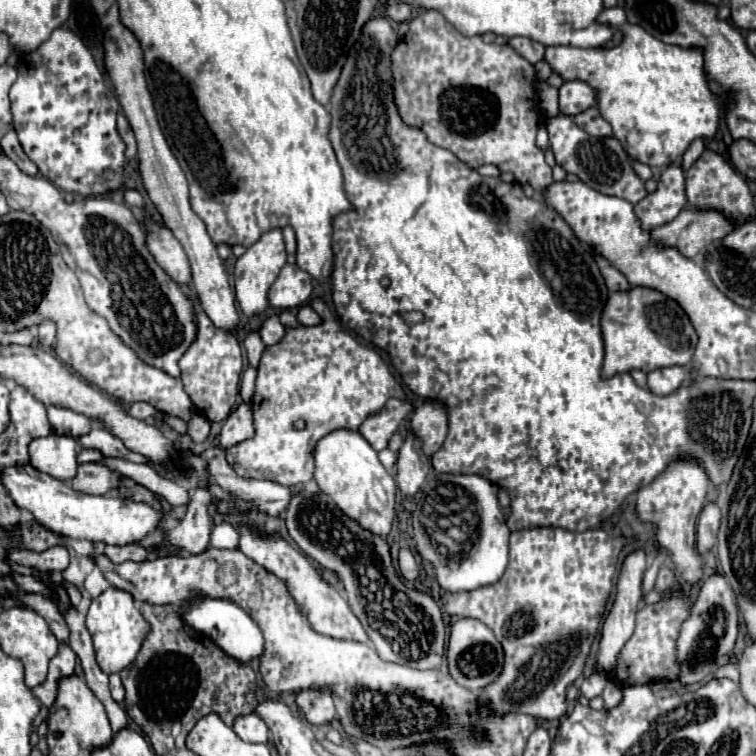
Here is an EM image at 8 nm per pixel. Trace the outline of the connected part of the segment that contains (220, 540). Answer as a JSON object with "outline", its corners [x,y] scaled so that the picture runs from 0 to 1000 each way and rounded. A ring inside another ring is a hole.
{"outline":[[[291,692],[280,700],[278,708],[278,721],[280,724],[299,724],[299,726],[312,726],[315,724],[315,705],[304,692]]]}

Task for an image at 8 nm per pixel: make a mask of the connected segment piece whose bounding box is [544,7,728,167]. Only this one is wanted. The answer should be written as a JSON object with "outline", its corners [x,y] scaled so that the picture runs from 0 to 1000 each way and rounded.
{"outline":[[[820,9],[799,12],[791,20],[791,28],[804,33],[812,41],[823,44],[823,54],[815,62],[722,62],[720,81],[728,86],[733,97],[738,97],[746,107],[770,104],[780,110],[786,120],[791,120],[791,147],[807,163],[810,179],[823,189],[831,208],[860,221],[881,221],[892,213],[899,213],[910,192],[921,181],[942,181],[950,173],[950,163],[958,152],[958,139],[963,134],[960,126],[944,126],[934,112],[931,99],[931,70],[929,65],[902,65],[894,60],[881,60],[873,52],[862,49],[844,33],[833,33]]]}

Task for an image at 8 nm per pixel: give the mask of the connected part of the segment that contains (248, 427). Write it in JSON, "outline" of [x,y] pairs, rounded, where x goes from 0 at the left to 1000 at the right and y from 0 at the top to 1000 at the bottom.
{"outline":[[[317,533],[304,552],[296,557],[294,570],[291,570],[291,591],[302,594],[315,589],[317,583],[328,581],[336,575],[336,562],[333,562],[333,541],[328,533]]]}

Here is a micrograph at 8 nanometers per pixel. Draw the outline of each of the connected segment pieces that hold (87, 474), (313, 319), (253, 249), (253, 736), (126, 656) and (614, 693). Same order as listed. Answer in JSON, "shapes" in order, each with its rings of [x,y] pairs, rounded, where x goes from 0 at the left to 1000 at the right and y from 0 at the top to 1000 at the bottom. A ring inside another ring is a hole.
{"shapes":[[[[111,612],[103,618],[101,631],[93,642],[101,649],[114,649],[116,655],[143,655],[151,652],[159,639],[159,628],[130,612]]],[[[399,403],[392,414],[392,422],[394,422],[397,430],[421,430],[423,427],[421,414],[410,403]]],[[[373,303],[352,306],[336,324],[325,329],[320,340],[315,340],[310,353],[310,374],[312,374],[312,396],[323,417],[333,419],[354,406],[354,382],[376,351],[378,351],[378,329],[373,316]]],[[[339,943],[317,946],[315,951],[310,951],[307,964],[310,964],[310,970],[320,980],[328,980],[328,983],[354,983],[354,962]]],[[[143,776],[135,787],[122,792],[119,806],[114,811],[114,829],[122,837],[127,874],[140,893],[159,890],[180,872],[180,864],[185,861],[185,853],[198,832],[193,819],[188,816],[188,811],[177,803],[175,787],[167,782],[159,782],[153,776]]],[[[804,903],[802,911],[799,911],[799,917],[796,917],[796,925],[799,925],[799,930],[802,930],[802,938],[815,935],[815,933],[823,927],[823,911],[820,911],[820,906]]]]}

